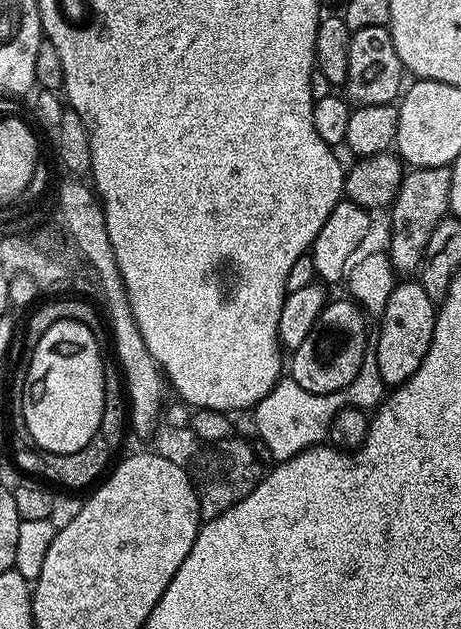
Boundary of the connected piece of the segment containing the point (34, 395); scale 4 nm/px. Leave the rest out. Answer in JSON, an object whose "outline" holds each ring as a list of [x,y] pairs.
{"outline":[[[71,323],[67,327],[55,327],[49,330],[49,334],[41,341],[41,346],[35,351],[35,355],[27,357],[27,364],[29,370],[25,373],[25,386],[19,390],[19,397],[25,401],[25,417],[29,429],[33,429],[33,437],[37,441],[41,441],[43,447],[49,449],[65,449],[68,453],[79,451],[83,447],[87,447],[87,443],[91,443],[93,437],[98,436],[101,425],[101,416],[105,413],[105,389],[107,390],[107,382],[105,380],[105,372],[101,370],[101,363],[103,354],[101,354],[101,345],[99,342],[98,334],[91,332],[85,325]]]}

